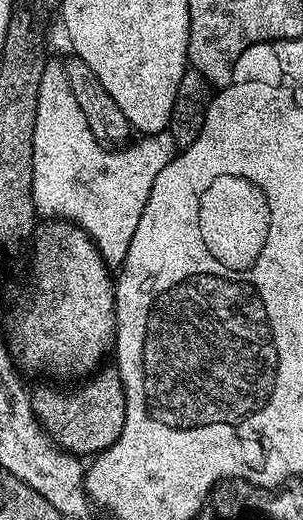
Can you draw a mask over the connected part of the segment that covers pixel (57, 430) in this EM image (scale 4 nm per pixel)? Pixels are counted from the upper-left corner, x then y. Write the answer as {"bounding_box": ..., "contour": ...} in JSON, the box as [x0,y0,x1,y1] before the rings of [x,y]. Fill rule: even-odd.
{"bounding_box":[31,366,126,458],"contour":[[[115,366],[103,368],[91,377],[93,380],[85,386],[84,396],[56,396],[52,388],[40,388],[31,393],[36,414],[48,429],[48,435],[65,452],[71,452],[74,456],[92,458],[105,452],[114,442],[118,442],[122,426],[126,426],[126,398],[120,372]]]}

